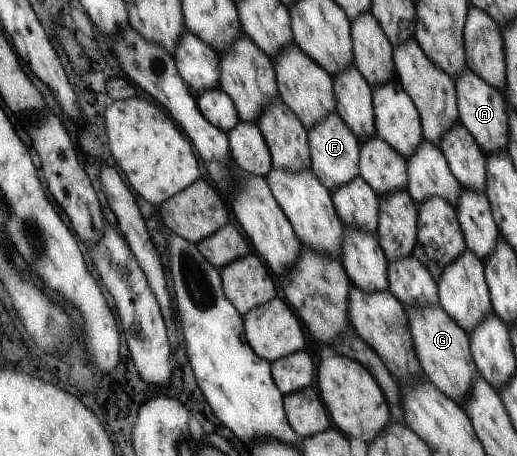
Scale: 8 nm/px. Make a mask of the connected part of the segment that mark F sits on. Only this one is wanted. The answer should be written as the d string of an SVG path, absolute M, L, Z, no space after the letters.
M336 112L326 119L320 120L314 127L308 130L311 150L311 168L316 173L321 183L327 189L336 191L346 183L350 183L361 174L359 170L361 158L361 144L353 129L342 120Z

